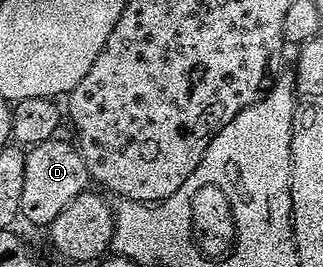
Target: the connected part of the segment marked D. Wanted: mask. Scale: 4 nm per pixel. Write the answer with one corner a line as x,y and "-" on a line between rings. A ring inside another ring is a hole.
54,140
34,146
25,156
21,218
33,226
47,228
55,220
59,220
59,216
63,216
63,212
71,208
73,201
91,186
89,169
80,149
72,141
61,141

